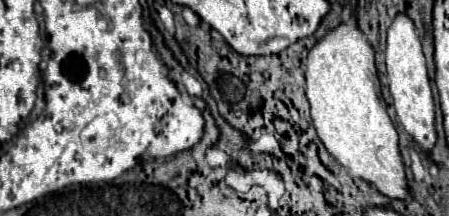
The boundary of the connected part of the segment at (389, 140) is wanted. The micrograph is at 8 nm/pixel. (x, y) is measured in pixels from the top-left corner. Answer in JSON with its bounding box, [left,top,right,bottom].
[305,16,413,200]

